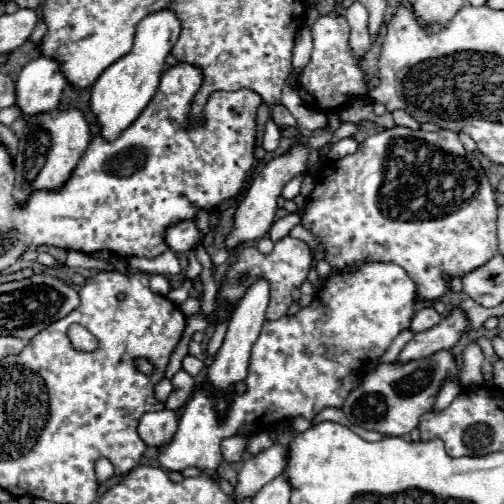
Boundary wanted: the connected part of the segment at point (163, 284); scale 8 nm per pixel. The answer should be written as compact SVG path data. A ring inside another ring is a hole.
M154 274L150 276L150 288L156 292L156 294L162 294L162 296L168 296L170 292L170 286L168 286L168 280L160 274Z

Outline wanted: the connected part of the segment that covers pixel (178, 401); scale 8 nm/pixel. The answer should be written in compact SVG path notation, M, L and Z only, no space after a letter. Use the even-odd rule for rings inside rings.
M180 370L174 378L172 378L172 384L174 384L174 390L172 390L172 394L170 394L170 398L166 400L166 410L174 410L174 412L178 412L186 402L188 402L188 398L192 396L192 392L194 392L194 378L188 374L188 372L184 372L184 370Z

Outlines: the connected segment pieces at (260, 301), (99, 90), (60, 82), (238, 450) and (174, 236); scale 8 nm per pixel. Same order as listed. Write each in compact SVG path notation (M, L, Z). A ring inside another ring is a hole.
M258 278L254 284L248 286L248 290L244 292L238 308L234 310L234 314L230 318L230 324L228 324L228 332L226 332L224 344L218 350L216 358L214 358L214 364L208 368L208 382L216 388L218 394L222 394L222 396L230 394L232 386L246 378L248 360L250 360L250 348L258 340L262 324L266 320L268 300L270 300L270 284L268 284L266 278Z
M160 10L148 14L136 28L134 48L126 56L116 60L112 66L108 66L94 82L90 92L90 110L96 116L96 122L100 126L100 136L106 142L116 140L120 132L124 132L138 118L144 106L152 100L160 82L166 56L172 50L178 34L180 34L180 20L172 10Z
M36 58L24 66L16 82L16 108L28 120L36 114L54 110L66 88L58 62L52 58Z
M230 436L222 442L222 456L226 462L230 462L230 456L242 456L246 450L248 438L246 436Z
M194 220L178 222L166 230L166 242L172 252L188 252L190 248L198 246L202 240L202 232Z

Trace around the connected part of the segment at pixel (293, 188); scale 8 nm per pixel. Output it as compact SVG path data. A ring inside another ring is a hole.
M304 175L293 178L282 190L282 196L286 200L294 199L300 193L300 187Z

